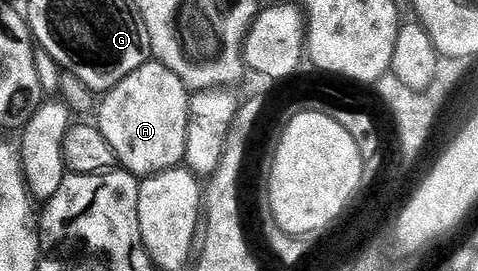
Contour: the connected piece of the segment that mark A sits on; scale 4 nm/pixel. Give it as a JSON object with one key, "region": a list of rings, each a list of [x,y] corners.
{"region":[[[150,62],[104,93],[96,127],[117,155],[117,164],[138,178],[176,168],[185,159],[191,92],[165,64]]]}

